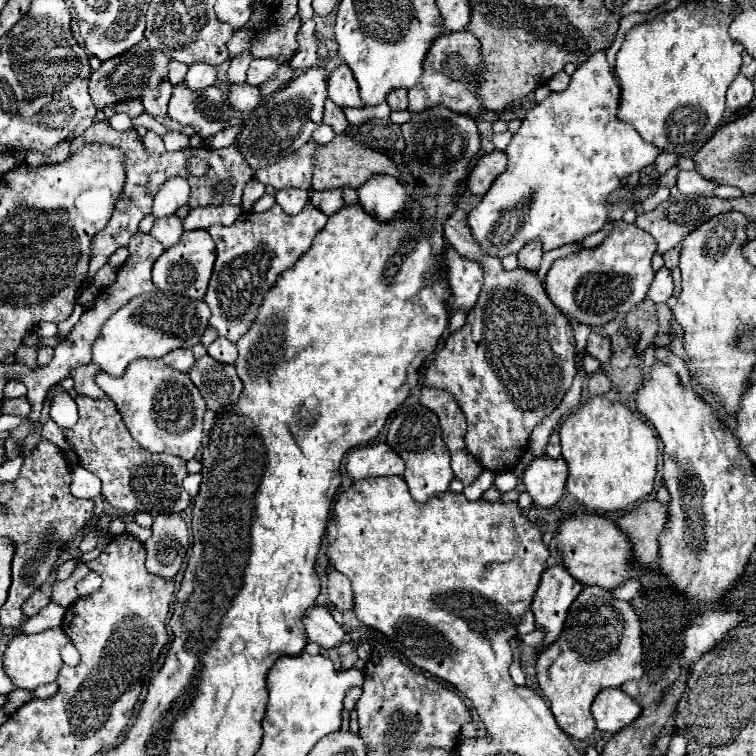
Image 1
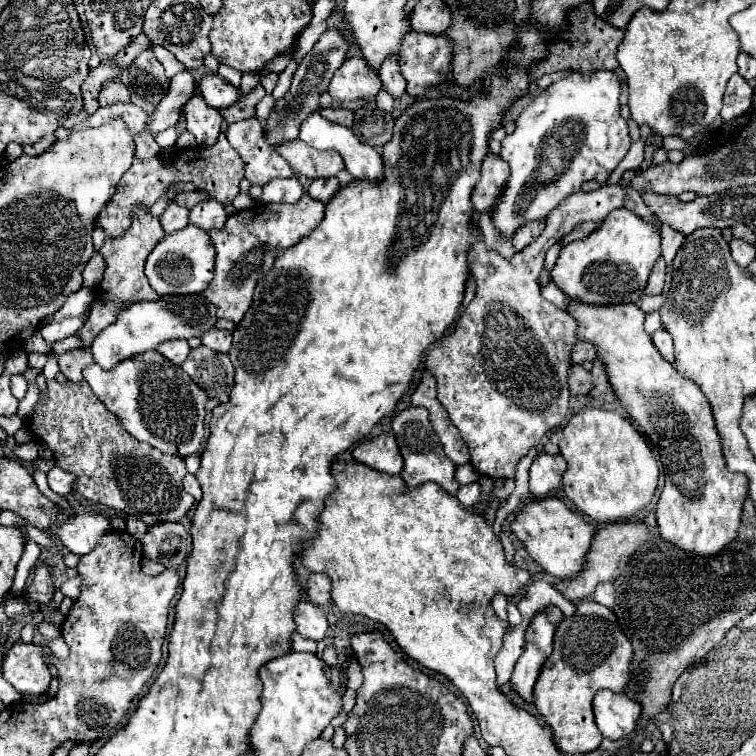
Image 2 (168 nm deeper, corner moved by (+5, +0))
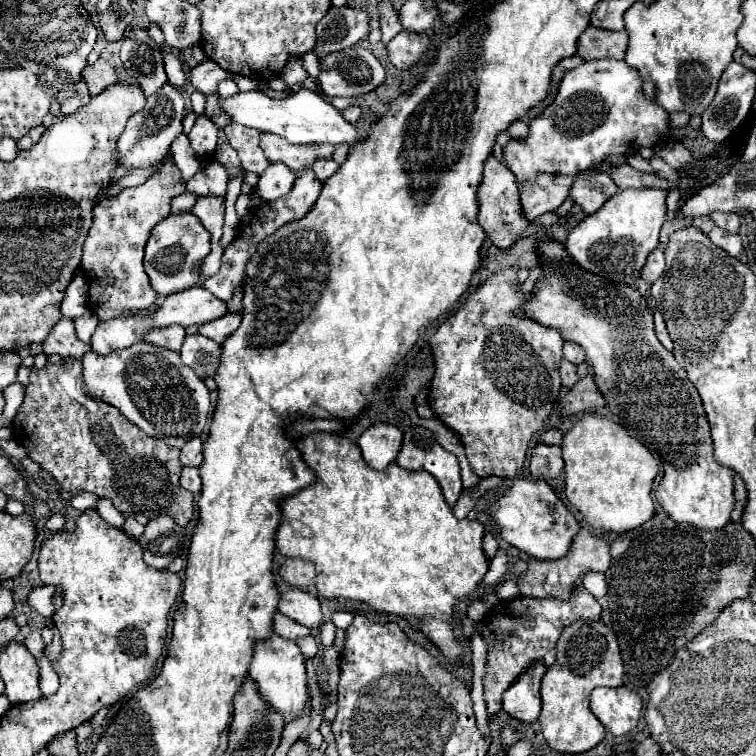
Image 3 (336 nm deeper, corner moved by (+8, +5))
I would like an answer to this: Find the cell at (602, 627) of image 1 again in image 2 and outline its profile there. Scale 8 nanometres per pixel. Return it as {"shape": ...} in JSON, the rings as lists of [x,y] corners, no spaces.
{"shape":[[[579,601],[575,615],[567,617],[555,631],[553,653],[535,683],[535,707],[553,733],[555,747],[565,755],[591,753],[601,745],[601,731],[595,725],[591,701],[599,689],[623,693],[629,681],[631,643],[623,635],[613,611],[595,603]]]}

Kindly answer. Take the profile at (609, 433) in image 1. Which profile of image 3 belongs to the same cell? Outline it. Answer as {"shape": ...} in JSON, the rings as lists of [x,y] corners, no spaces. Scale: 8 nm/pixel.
{"shape":[[[584,414],[566,434],[564,434],[564,438],[562,438],[562,458],[564,458],[564,492],[566,492],[566,498],[570,500],[570,504],[572,506],[576,506],[578,508],[578,512],[582,512],[582,516],[584,516],[584,520],[592,526],[592,528],[596,528],[596,530],[602,530],[602,532],[628,532],[628,530],[634,530],[634,528],[638,528],[638,526],[642,526],[644,522],[648,522],[650,518],[652,518],[652,514],[654,514],[654,502],[652,502],[652,484],[654,484],[654,478],[658,476],[658,464],[656,464],[656,460],[654,460],[654,456],[652,456],[652,452],[640,442],[640,440],[636,440],[634,436],[630,436],[628,434],[628,430],[624,428],[624,426],[620,426],[620,424],[616,424],[616,422],[612,422],[610,418],[606,418],[606,416],[600,416],[600,414]]]}

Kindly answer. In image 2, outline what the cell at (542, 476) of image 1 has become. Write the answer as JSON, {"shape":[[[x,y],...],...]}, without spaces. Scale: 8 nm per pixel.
{"shape":[[[539,453],[529,471],[529,489],[535,497],[545,497],[561,487],[565,473],[565,459],[561,455]]]}

